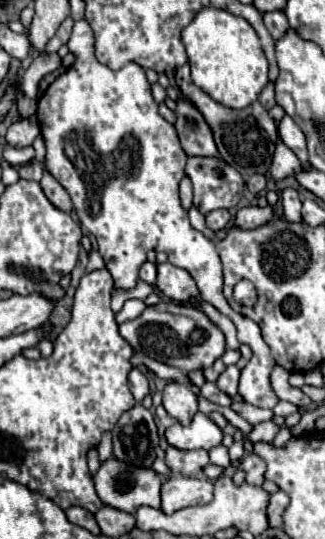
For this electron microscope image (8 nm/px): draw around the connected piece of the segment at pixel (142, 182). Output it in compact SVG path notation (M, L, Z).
M84 19L74 23L68 47L76 55L76 63L46 89L44 97L38 101L38 111L36 111L38 123L42 127L40 131L46 141L44 169L68 191L74 209L78 213L78 219L96 237L98 251L106 261L106 269L114 277L114 287L126 291L136 287L138 269L146 261L146 253L150 249L164 251L172 265L178 265L190 273L202 297L206 297L206 301L210 301L216 309L220 309L226 317L232 319L232 323L238 329L238 341L246 343L252 349L252 359L248 361L248 365L242 369L240 375L240 387L238 387L240 397L250 405L274 409L278 397L270 389L270 373L276 367L276 361L272 359L270 347L260 335L258 323L230 309L228 301L222 295L222 265L220 257L216 255L214 241L206 239L200 231L192 229L188 213L180 205L178 185L180 179L184 177L184 165L188 155L180 147L174 125L158 115L158 105L152 99L150 83L144 75L144 69L140 65L128 63L122 69L114 71L98 63L94 57L94 35Z

